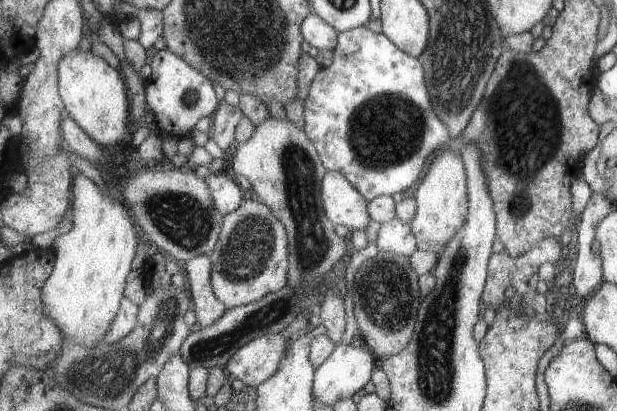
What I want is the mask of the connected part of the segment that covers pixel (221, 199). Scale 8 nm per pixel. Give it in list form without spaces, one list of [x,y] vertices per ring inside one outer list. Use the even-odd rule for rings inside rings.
[[[204,172],[204,178],[209,183],[215,207],[225,216],[237,211],[248,197],[248,191],[244,190],[229,172],[220,173],[215,177]]]

